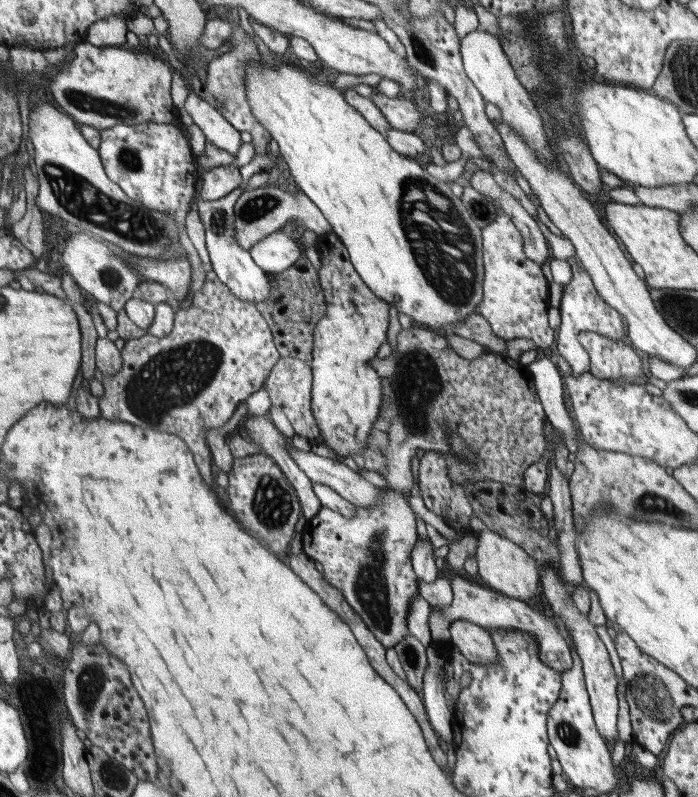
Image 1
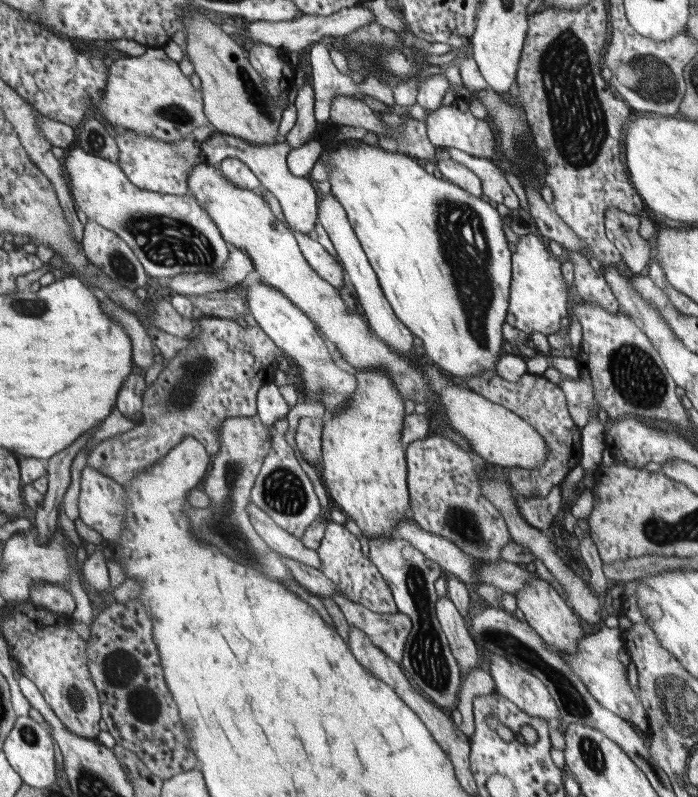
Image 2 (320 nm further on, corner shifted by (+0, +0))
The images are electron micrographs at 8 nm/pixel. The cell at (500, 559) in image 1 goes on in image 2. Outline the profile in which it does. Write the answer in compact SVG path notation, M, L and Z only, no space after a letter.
M540 577L531 578L525 588L514 594L517 608L525 616L525 621L555 650L561 652L577 652L579 640L587 636L582 628L581 618L575 613L560 594L546 580Z

